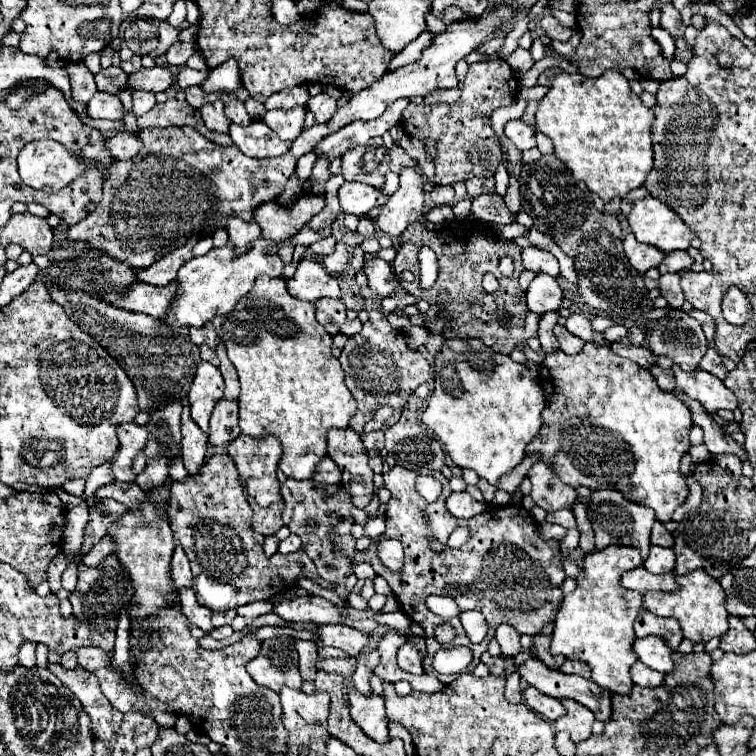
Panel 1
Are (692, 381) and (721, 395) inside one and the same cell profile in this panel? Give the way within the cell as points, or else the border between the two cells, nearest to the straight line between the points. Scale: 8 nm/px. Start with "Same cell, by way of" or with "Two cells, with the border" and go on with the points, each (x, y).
Same cell, by way of (695, 387)

